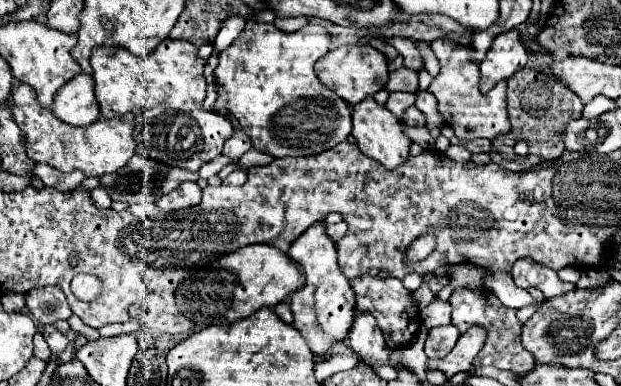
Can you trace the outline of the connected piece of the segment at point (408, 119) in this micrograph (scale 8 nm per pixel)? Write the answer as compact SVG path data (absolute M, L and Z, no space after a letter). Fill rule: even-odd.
M408 107L406 113L402 115L402 123L406 123L408 127L424 127L426 125L426 117L416 107Z

